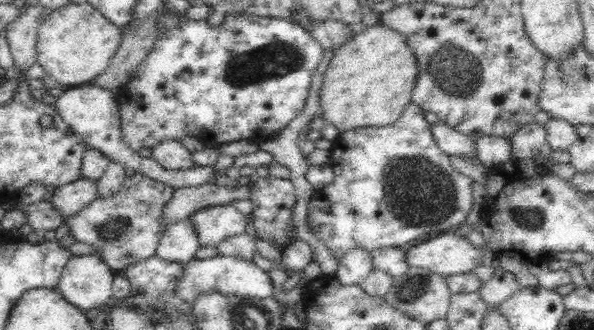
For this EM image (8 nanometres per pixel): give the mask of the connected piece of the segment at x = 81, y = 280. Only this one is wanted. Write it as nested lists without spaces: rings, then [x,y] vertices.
[[[97,255],[72,256],[63,267],[56,290],[82,312],[99,308],[112,297],[111,270]]]

